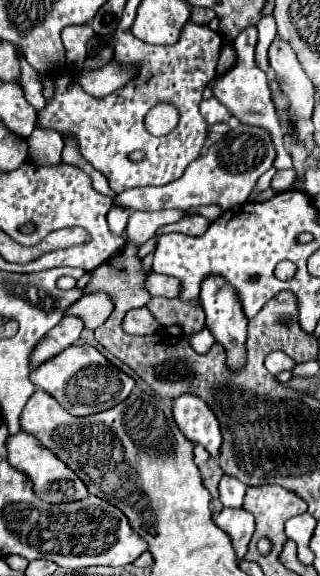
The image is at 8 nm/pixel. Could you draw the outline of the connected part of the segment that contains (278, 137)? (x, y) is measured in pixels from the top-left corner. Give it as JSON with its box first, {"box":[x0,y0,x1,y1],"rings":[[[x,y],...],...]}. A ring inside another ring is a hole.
{"box":[210,25,292,169],"rings":[[[254,25],[246,27],[236,39],[234,39],[234,49],[238,53],[238,61],[236,65],[222,77],[210,81],[210,87],[214,89],[214,95],[216,99],[230,111],[230,115],[234,115],[240,123],[244,125],[256,125],[256,127],[262,127],[270,133],[274,145],[276,145],[276,161],[274,161],[274,167],[276,169],[290,169],[292,167],[292,157],[290,153],[284,149],[284,129],[280,125],[280,119],[276,115],[276,107],[272,103],[272,97],[270,97],[270,87],[268,87],[268,81],[266,81],[266,73],[258,69],[258,65],[254,63],[254,47],[256,47],[256,37],[258,37],[258,31]]]}

